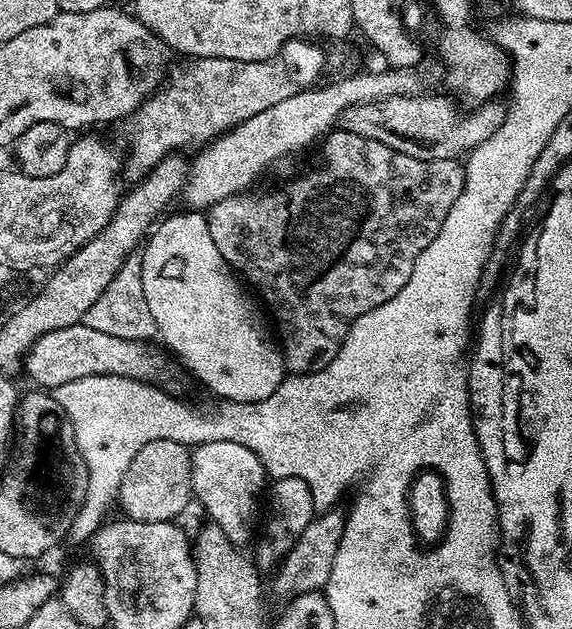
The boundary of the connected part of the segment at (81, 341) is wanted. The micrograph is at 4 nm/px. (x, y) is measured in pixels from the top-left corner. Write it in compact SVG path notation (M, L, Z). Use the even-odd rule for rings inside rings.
M83 323L79 325L71 325L70 327L62 327L61 329L55 329L50 333L43 333L39 339L34 343L34 347L29 349L28 356L24 358L23 368L28 369L28 373L37 381L39 388L44 391L54 391L58 387L62 387L62 383L74 383L74 379L86 379L90 375L118 375L119 377L129 377L135 381L146 381L149 383L155 382L156 377L160 377L164 373L164 357L160 353L156 353L154 347L155 344L145 343L143 341L127 341L124 338L118 338L117 336L106 335L105 332L94 331L93 328L84 325Z

